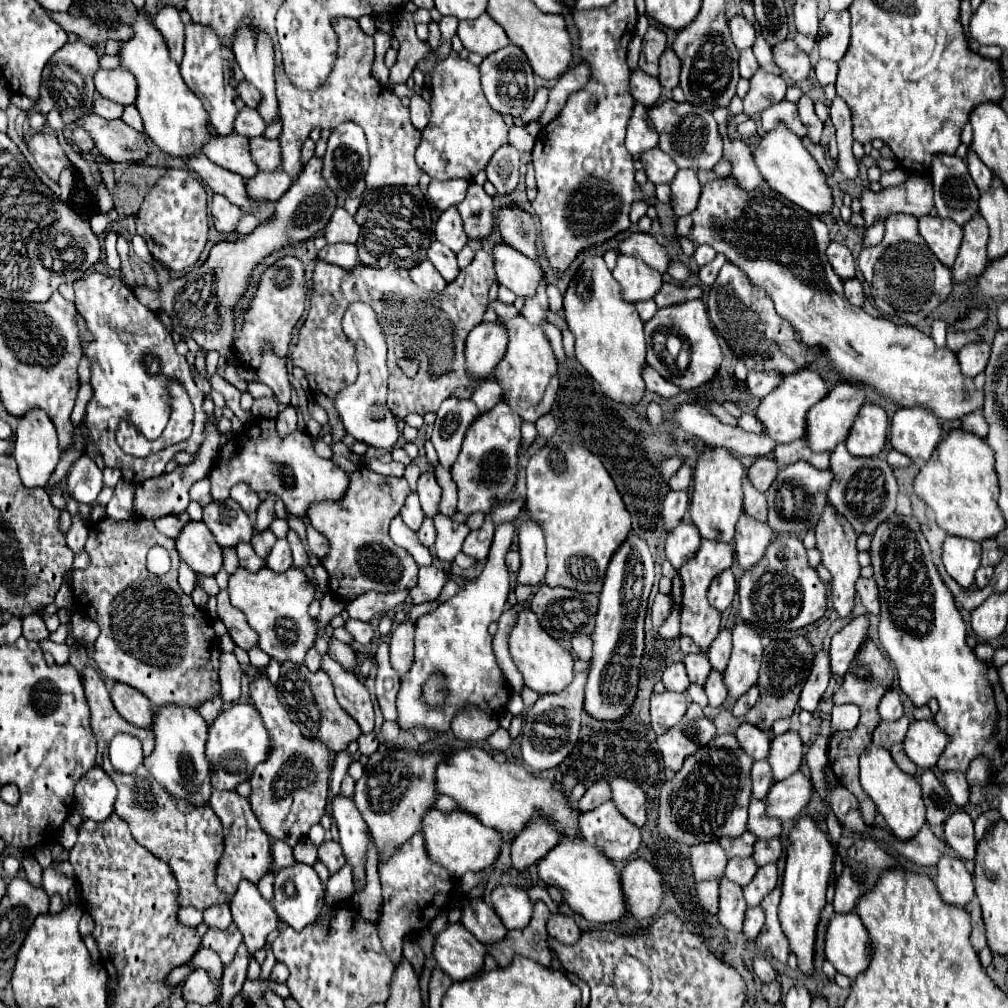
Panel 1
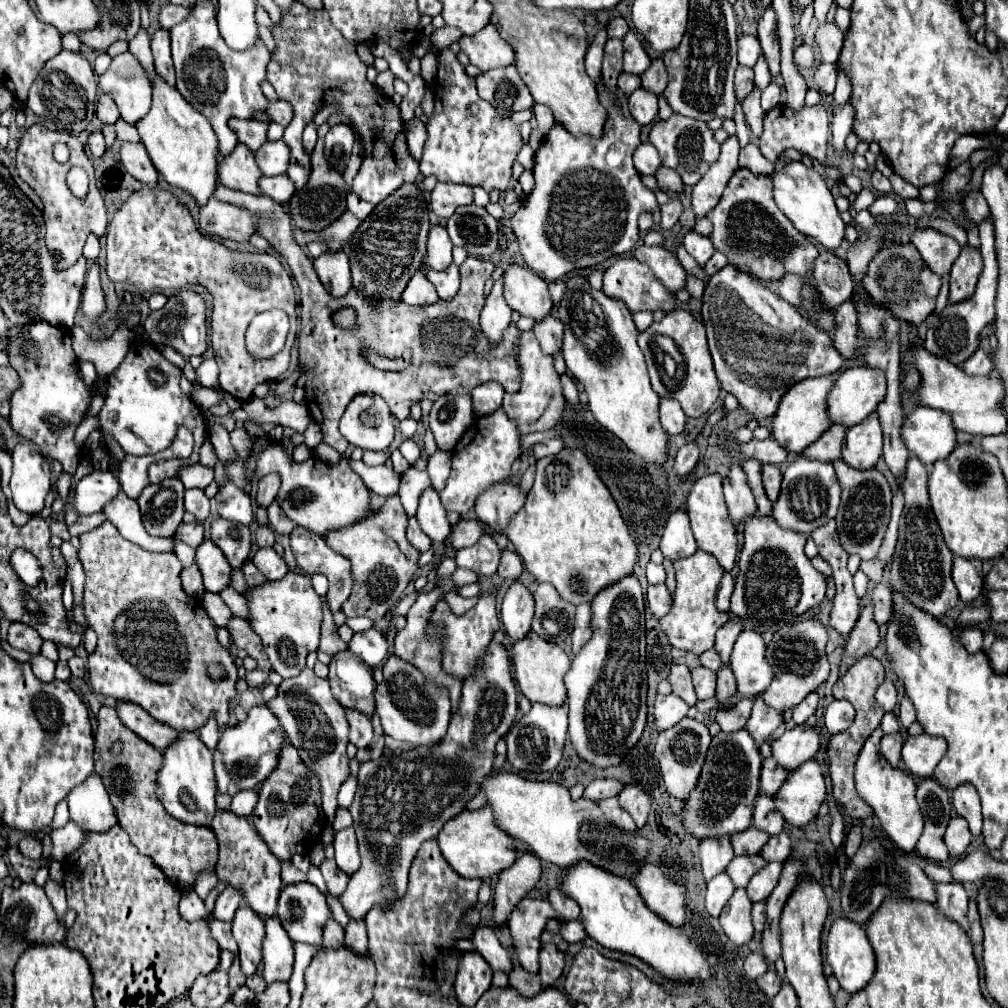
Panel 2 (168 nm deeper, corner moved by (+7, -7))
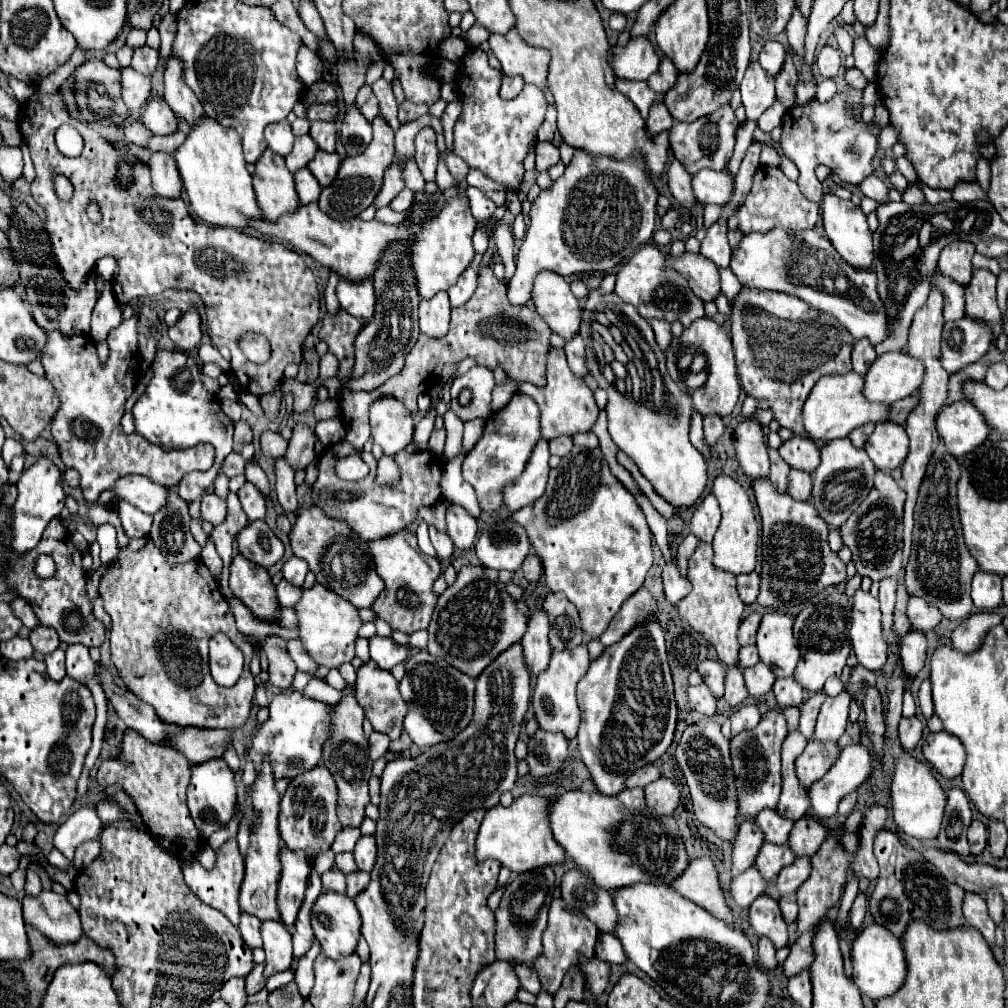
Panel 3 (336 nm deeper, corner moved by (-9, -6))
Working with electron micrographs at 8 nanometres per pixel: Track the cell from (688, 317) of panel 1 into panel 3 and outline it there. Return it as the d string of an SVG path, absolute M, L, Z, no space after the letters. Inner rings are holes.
M702 317L702 319L696 319L688 329L684 329L682 337L674 339L672 345L670 345L670 351L666 353L668 357L668 373L670 377L682 387L682 391L690 393L692 395L692 401L694 401L694 409L702 415L708 415L708 413L716 413L720 417L726 417L732 413L732 409L736 407L738 403L738 397L740 397L740 383L738 383L738 375L736 375L736 365L734 365L734 351L732 351L732 341L728 337L728 333L718 325L714 323L712 319L708 317ZM694 347L698 353L702 353L706 357L706 373L708 373L708 379L706 383L700 387L700 389L688 389L676 367L676 359L678 355L684 351L684 349L690 349Z

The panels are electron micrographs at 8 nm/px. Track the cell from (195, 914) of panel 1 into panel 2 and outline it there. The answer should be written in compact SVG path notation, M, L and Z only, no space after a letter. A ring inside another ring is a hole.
M192 890L192 892L184 892L182 894L182 900L180 900L180 914L184 920L192 922L192 920L202 920L208 916L206 908L204 908L204 902L198 898L198 894Z

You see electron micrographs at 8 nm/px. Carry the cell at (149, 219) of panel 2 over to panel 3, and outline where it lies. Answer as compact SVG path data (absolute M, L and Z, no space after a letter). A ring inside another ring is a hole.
M60 93L52 95L32 95L22 109L18 111L18 127L20 133L30 149L34 167L36 167L36 179L30 185L30 193L34 201L44 209L44 229L50 237L50 247L52 255L56 261L56 267L60 269L64 281L68 287L74 291L80 289L84 279L94 271L94 265L100 257L110 255L118 263L118 275L116 275L116 285L114 285L114 295L120 303L130 303L132 299L140 299L146 295L158 295L166 289L190 289L196 291L206 305L206 333L212 339L214 347L228 347L232 353L232 371L238 383L242 385L244 391L250 389L252 395L262 397L272 393L282 377L284 377L284 367L288 363L302 363L302 343L308 337L308 333L314 329L314 325L320 319L320 293L316 287L316 277L304 263L304 259L294 253L292 249L274 243L274 241L262 241L250 235L244 235L234 229L224 229L224 227L208 227L204 223L196 223L190 217L190 211L182 199L170 199L170 197L158 197L156 191L152 189L150 183L150 171L148 163L142 163L132 151L120 151L116 149L104 135L98 131L82 125L80 121L72 119L66 101ZM70 123L74 125L82 139L84 139L84 151L70 159L64 157L56 143L54 143L54 131L62 125ZM122 163L130 163L134 169L132 183L124 187L118 181L118 167ZM54 175L64 175L74 187L74 197L70 203L64 203L58 199L54 191ZM90 201L96 201L102 213L100 223L92 223L86 215L86 205ZM246 331L262 333L268 337L272 345L272 355L266 363L256 365L250 363L244 353L238 347L238 337Z

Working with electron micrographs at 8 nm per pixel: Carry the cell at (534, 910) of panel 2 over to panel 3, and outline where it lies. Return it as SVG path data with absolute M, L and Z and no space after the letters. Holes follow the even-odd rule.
M552 899L552 903L550 903L550 923L548 923L548 927L542 935L544 953L534 961L534 969L540 975L544 991L554 995L560 989L560 983L562 983L564 975L568 973L568 969L572 965L580 967L580 957L586 957L586 959L596 957L594 945L596 945L598 933L600 933L598 927L588 917L584 917L584 913L564 907L562 899Z

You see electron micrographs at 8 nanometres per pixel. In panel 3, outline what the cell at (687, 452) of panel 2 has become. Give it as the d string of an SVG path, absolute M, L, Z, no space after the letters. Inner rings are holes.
M704 415L704 435L710 445L714 445L724 433L724 423L720 415Z

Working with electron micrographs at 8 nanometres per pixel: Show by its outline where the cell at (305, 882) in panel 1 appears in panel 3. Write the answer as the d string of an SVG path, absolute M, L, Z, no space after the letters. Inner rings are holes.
M328 891L312 907L312 929L330 959L352 955L360 939L360 911L348 895Z

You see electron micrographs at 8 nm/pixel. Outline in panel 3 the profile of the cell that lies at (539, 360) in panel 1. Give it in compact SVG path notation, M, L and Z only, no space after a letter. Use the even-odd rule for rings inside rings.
M550 349L548 353L548 383L546 387L538 388L531 383L522 383L518 386L518 391L526 393L536 401L540 407L540 421L542 421L542 437L544 439L556 439L562 435L576 435L582 431L590 431L590 427L598 419L598 405L594 401L594 393L588 389L588 385L574 377L572 371L568 369L566 355L562 349Z

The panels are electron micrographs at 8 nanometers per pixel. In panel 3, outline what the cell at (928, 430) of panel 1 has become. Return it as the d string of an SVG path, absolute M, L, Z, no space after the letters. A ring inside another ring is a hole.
M966 399L942 407L936 427L938 435L944 439L948 451L952 451L954 457L964 457L990 435L984 415L980 415L980 411L976 411L976 407L972 407L972 403Z

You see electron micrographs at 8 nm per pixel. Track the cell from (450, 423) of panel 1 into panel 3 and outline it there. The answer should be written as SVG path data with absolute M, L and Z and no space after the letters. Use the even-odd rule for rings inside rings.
M472 367L468 373L458 375L450 387L452 401L450 407L462 421L470 419L486 419L490 415L492 403L492 389L494 389L494 375L488 367Z

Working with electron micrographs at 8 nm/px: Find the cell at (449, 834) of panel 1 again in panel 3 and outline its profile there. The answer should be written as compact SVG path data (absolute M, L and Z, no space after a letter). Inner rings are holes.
M522 795L508 809L496 805L488 809L476 839L476 857L478 861L486 861L488 857L500 861L512 873L526 873L538 867L554 867L564 865L566 855L564 847L556 843L550 823L548 823L548 807L552 799L538 795Z

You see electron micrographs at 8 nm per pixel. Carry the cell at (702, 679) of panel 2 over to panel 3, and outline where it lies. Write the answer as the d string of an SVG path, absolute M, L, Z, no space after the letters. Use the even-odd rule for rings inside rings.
M730 669L728 675L726 675L726 693L724 693L724 699L726 699L732 707L738 707L738 705L742 705L748 697L750 697L750 693L748 693L748 689L746 689L742 671L740 671L740 669Z

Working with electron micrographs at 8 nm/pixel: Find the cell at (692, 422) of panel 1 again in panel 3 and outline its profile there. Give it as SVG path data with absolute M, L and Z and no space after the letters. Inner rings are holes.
M796 435L794 439L786 441L778 451L780 451L782 459L794 469L812 473L820 465L820 449L810 439Z

